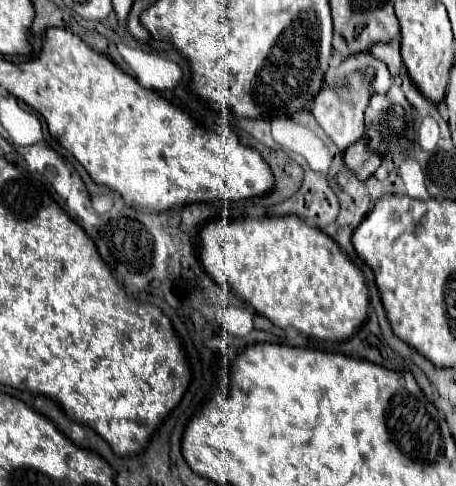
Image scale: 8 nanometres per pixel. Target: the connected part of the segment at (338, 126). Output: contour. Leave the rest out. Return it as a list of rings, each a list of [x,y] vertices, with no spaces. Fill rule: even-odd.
[[[368,72],[366,78],[362,76],[354,76],[352,84],[348,90],[338,90],[332,92],[326,86],[320,90],[320,94],[314,98],[314,108],[312,114],[316,118],[316,122],[322,126],[322,130],[332,138],[332,142],[344,152],[348,146],[352,146],[352,142],[358,142],[364,134],[364,110],[368,106],[370,100],[370,92],[366,86],[366,80],[372,76],[372,72]]]

